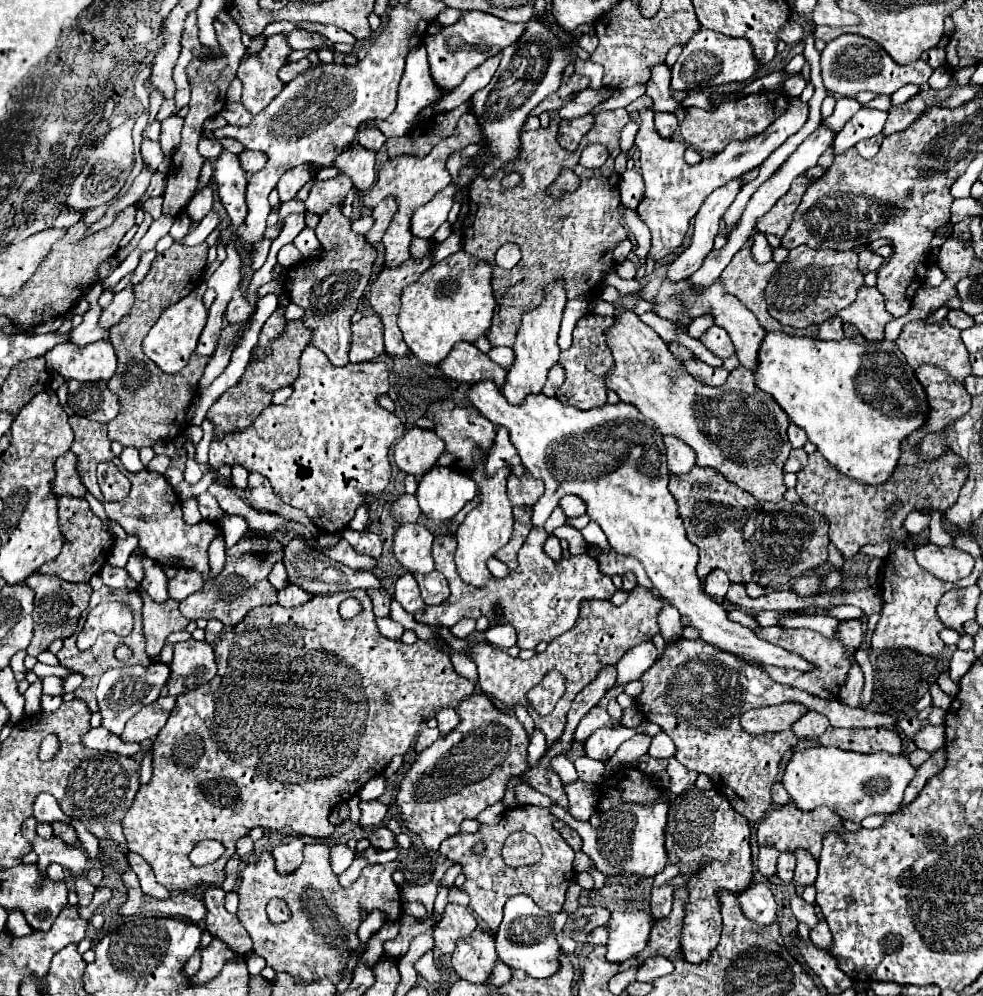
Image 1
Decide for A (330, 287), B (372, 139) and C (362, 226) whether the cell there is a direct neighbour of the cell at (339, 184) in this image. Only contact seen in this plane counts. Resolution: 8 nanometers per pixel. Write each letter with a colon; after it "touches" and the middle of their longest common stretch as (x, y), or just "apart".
A: touches (328, 208)
B: apart
C: apart

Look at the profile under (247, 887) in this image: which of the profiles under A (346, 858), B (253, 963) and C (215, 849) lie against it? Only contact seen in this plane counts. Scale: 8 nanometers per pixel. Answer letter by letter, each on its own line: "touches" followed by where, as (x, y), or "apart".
A: touches (330, 863)
B: touches (261, 956)
C: apart

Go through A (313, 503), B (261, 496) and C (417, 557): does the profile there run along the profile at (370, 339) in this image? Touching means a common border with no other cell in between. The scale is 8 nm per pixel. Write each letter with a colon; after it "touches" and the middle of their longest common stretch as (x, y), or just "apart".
A: touches (363, 361)
B: apart
C: apart

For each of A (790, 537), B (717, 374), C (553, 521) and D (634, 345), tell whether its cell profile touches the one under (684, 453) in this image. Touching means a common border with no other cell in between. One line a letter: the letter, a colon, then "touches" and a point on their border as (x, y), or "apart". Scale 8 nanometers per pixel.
A: touches (684, 472)
B: apart
C: apart
D: touches (684, 443)

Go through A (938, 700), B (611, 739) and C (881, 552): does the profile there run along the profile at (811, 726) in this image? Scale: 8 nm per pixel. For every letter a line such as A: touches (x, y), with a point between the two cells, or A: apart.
A: apart
B: apart
C: apart

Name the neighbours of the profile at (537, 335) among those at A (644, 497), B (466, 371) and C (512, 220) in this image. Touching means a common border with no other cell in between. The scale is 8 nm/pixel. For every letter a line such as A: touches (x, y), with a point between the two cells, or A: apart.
A: touches (517, 404)
B: touches (505, 380)
C: touches (540, 304)

